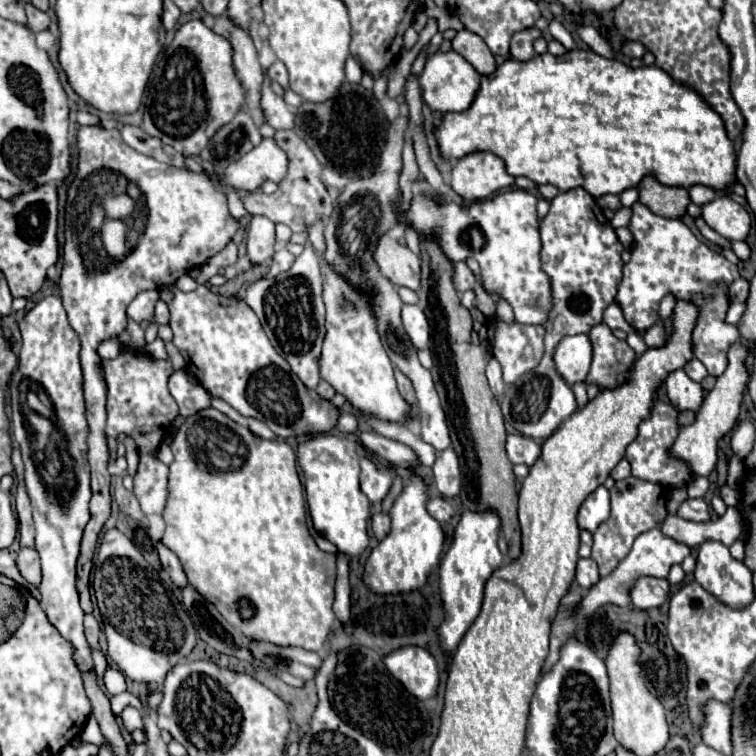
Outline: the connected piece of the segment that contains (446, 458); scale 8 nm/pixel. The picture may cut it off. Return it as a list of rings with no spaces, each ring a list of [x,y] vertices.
[[[452,447],[438,453],[438,459],[434,463],[434,483],[440,495],[444,497],[456,497],[460,493],[460,463]]]

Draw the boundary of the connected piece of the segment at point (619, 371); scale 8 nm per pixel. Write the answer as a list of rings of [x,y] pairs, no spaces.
[[[604,323],[592,327],[588,337],[594,347],[594,359],[586,383],[596,383],[600,389],[612,389],[626,381],[630,365],[636,359],[636,353],[628,343],[616,339]]]

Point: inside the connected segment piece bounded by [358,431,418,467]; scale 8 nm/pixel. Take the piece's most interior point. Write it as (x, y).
(392, 451)

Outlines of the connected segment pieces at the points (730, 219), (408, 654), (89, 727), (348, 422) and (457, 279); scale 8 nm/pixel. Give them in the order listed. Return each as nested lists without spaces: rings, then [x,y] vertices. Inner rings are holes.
[[[722,195],[702,205],[704,221],[726,239],[744,241],[750,231],[750,215],[742,205]]]
[[[408,645],[400,647],[384,657],[384,665],[398,679],[408,693],[418,699],[428,699],[436,695],[438,689],[438,667],[436,659],[424,647]]]
[[[90,715],[88,718],[86,726],[81,735],[81,740],[88,743],[94,743],[94,745],[104,743],[99,725],[93,715]]]
[[[344,413],[344,417],[340,417],[340,419],[338,419],[338,431],[354,433],[354,431],[356,431],[356,425],[358,425],[358,423],[356,423],[356,417],[354,417],[354,415],[350,415],[350,413],[348,413],[348,415]]]
[[[454,263],[454,275],[452,275],[452,281],[454,281],[454,287],[458,293],[464,293],[468,289],[476,289],[476,279],[472,275],[472,271],[468,269],[466,263]]]

